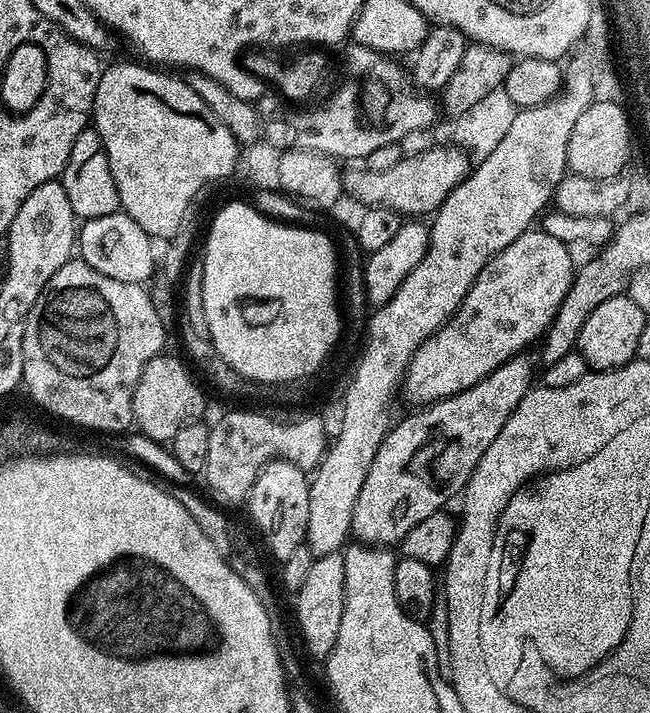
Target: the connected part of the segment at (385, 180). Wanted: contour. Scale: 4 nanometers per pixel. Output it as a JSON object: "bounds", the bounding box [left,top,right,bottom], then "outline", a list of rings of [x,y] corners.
{"bounds":[347,146,470,218],"outline":[[[453,146],[431,147],[417,156],[405,155],[404,159],[398,162],[398,166],[390,166],[390,170],[347,173],[347,191],[353,192],[361,200],[361,205],[389,208],[408,218],[424,218],[424,215],[427,217],[435,213],[436,209],[442,206],[444,199],[468,177],[470,156]]]}

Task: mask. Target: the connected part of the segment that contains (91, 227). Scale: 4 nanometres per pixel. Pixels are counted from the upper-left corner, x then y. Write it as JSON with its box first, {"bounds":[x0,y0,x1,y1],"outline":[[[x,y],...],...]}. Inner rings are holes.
{"bounds":[78,210,158,284],"outline":[[[122,210],[106,214],[102,218],[83,221],[78,228],[79,259],[98,270],[98,274],[106,274],[106,278],[118,278],[118,282],[144,284],[152,280],[158,268],[158,259],[152,253],[152,244],[153,237]]]}

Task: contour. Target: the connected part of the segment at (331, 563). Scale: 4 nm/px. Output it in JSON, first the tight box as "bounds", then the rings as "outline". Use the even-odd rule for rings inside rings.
{"bounds":[294,551,346,658],"outline":[[[343,551],[334,554],[326,554],[313,559],[310,566],[310,574],[306,582],[294,594],[296,600],[296,624],[300,627],[300,636],[304,639],[304,644],[308,647],[308,652],[312,656],[327,658],[334,650],[334,642],[338,642],[338,626],[342,626],[342,606],[344,605],[344,595],[346,594],[346,562]]]}

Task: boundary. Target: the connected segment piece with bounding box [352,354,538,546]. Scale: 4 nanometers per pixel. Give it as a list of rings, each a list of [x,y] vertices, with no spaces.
[[[528,354],[512,356],[502,366],[498,366],[498,370],[494,370],[486,378],[482,378],[474,386],[470,386],[470,390],[462,390],[458,394],[448,396],[444,400],[435,400],[434,403],[421,407],[413,416],[408,416],[404,421],[393,423],[389,428],[386,438],[382,442],[382,446],[378,450],[378,454],[374,458],[374,462],[370,466],[370,474],[366,474],[366,482],[362,482],[362,490],[358,490],[358,502],[354,502],[354,518],[352,519],[352,536],[359,543],[369,546],[396,546],[399,545],[402,538],[406,538],[406,534],[410,534],[410,530],[414,530],[414,526],[418,526],[418,522],[422,522],[422,518],[430,518],[430,514],[441,511],[452,499],[459,497],[464,491],[464,487],[468,484],[468,479],[473,470],[478,466],[478,462],[482,458],[482,454],[486,454],[486,446],[490,446],[490,442],[494,442],[494,438],[498,438],[498,433],[502,431],[502,426],[506,426],[506,422],[510,418],[510,414],[514,414],[514,410],[518,406],[518,402],[522,402],[522,398],[533,387],[534,380],[532,375],[535,374],[536,368],[538,372],[538,364],[535,359],[532,360]]]

